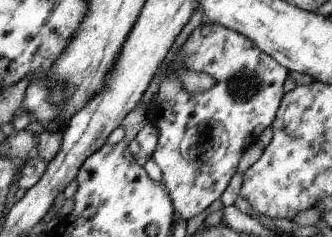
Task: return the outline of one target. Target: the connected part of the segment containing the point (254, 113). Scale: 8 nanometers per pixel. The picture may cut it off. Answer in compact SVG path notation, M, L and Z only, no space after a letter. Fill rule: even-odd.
M203 24L195 28L179 51L186 69L207 74L208 78L215 80L215 84L207 92L191 94L184 89L178 75L167 77L161 81L158 94L150 102L147 113L158 132L157 146L151 158L161 168L162 183L167 187L177 217L188 221L220 198L237 172L242 154L257 143L267 126L273 124L285 94L283 84L289 70L240 32L221 25Z

